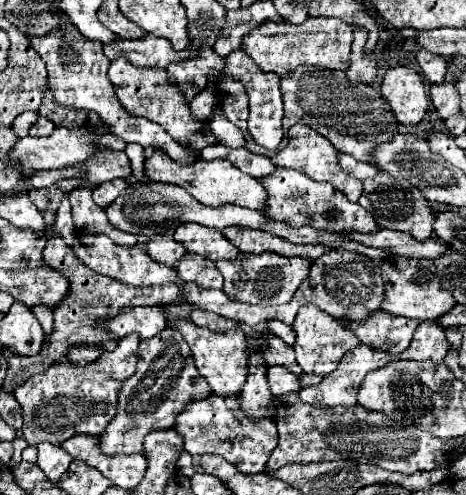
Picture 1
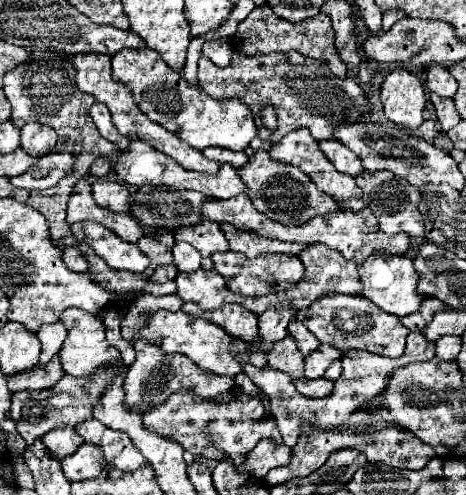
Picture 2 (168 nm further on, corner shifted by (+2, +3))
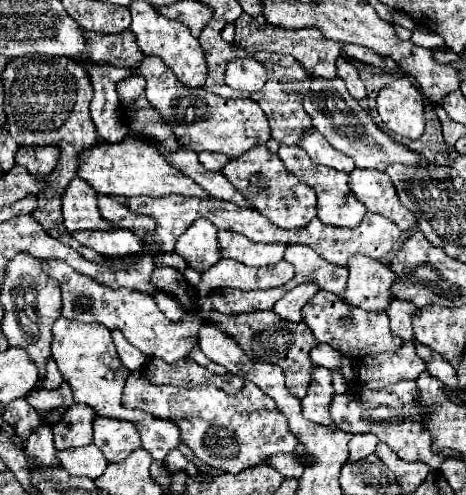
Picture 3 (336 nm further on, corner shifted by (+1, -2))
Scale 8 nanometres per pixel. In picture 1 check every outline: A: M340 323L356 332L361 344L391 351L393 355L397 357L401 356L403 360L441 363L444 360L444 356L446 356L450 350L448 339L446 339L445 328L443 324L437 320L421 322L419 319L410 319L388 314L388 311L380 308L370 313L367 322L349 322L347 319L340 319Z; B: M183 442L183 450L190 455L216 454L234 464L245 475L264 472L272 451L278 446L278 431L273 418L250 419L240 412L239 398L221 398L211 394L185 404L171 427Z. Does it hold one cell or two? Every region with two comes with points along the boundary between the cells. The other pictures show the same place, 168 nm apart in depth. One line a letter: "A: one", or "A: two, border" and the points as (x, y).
A: two, border (421, 322), (415, 329), (411, 340), (401, 356)
B: one

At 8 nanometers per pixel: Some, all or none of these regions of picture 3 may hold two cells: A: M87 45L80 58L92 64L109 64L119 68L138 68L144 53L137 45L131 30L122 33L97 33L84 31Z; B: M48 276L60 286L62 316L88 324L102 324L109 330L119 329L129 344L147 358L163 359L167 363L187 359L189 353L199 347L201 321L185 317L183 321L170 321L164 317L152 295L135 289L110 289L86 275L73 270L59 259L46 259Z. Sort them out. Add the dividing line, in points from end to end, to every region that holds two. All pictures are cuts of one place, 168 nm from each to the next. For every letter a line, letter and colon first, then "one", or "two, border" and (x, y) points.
A: one
B: one

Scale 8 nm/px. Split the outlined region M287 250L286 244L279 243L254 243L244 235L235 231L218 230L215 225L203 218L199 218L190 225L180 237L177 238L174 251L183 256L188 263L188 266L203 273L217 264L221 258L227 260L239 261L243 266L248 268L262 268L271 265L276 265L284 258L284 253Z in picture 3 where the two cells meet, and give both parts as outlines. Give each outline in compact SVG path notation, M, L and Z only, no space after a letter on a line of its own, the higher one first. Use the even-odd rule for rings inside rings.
M199 218L177 238L174 251L185 258L188 266L203 273L221 259L218 229Z
M218 230L220 256L227 260L239 261L243 266L248 268L262 268L271 265L276 265L284 258L284 253L287 250L286 244L279 243L254 243L244 235L235 231Z

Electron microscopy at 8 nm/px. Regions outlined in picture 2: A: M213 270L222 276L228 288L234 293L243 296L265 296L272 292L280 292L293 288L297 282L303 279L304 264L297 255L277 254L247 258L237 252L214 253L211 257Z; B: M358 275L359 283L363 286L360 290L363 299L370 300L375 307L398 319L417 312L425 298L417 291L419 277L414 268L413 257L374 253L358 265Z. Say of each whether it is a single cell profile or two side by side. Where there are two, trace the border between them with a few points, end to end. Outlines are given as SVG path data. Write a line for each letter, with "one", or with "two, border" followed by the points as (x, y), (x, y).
A: one
B: one

